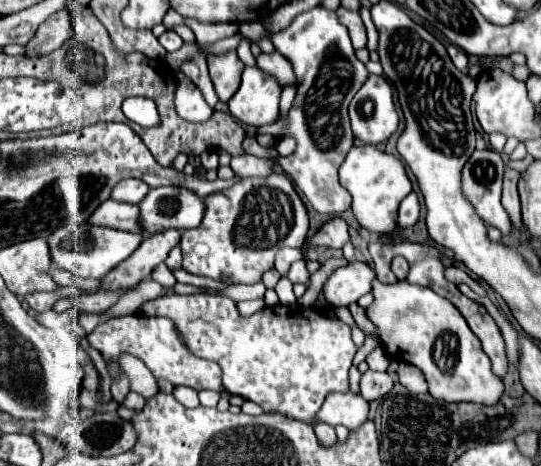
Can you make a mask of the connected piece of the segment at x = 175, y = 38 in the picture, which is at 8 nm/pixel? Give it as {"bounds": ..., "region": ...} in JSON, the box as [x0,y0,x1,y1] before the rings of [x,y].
{"bounds":[159,31,183,53],"region":[[[165,31],[165,33],[159,37],[159,43],[161,43],[169,53],[173,53],[173,51],[181,49],[183,39],[181,39],[177,33],[173,33],[173,31]]]}

